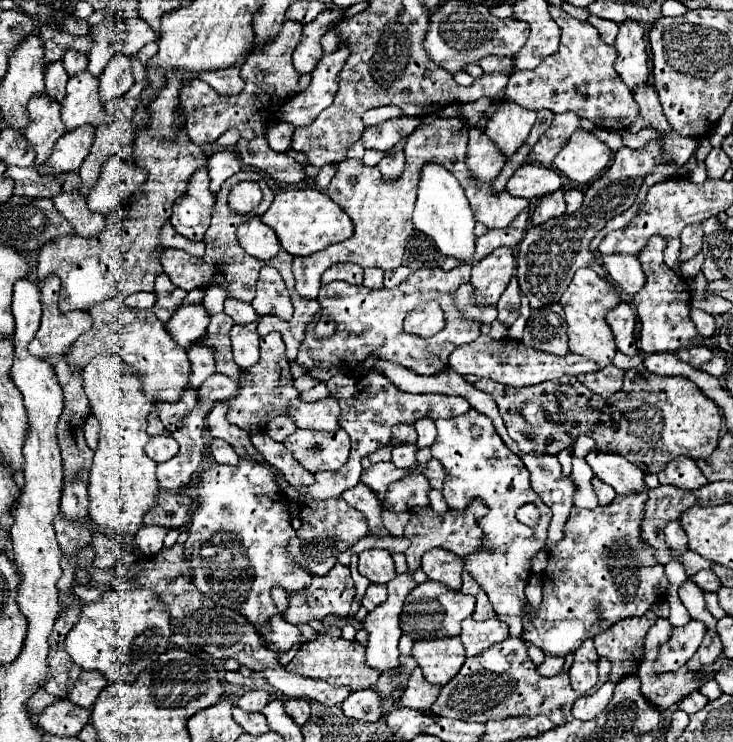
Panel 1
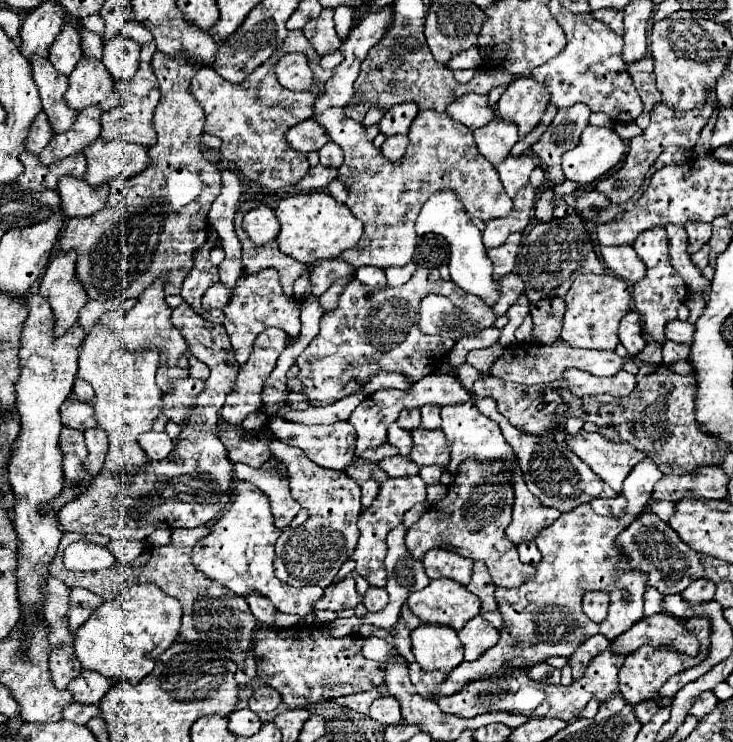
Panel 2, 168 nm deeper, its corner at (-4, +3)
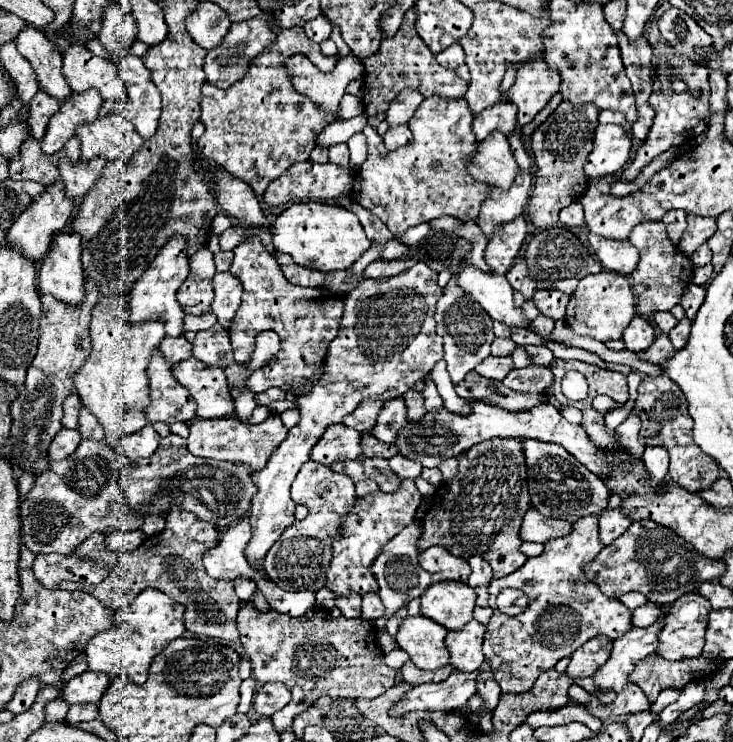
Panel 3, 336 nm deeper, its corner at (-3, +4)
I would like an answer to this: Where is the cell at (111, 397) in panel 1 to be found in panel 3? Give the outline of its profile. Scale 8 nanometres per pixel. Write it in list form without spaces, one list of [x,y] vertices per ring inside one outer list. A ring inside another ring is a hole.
[[[108,294],[92,310],[92,352],[82,366],[82,372],[76,374],[74,382],[84,406],[104,426],[106,442],[112,448],[122,436],[134,434],[148,424],[144,418],[146,402],[150,402],[146,368],[154,346],[162,342],[164,334],[166,332],[162,326],[162,318],[146,320],[142,324],[130,324],[130,300],[124,300],[122,294]]]

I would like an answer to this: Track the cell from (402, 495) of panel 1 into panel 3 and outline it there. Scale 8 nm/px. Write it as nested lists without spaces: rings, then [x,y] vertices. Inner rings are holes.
[[[404,480],[402,490],[398,494],[382,494],[380,490],[358,498],[350,508],[348,516],[340,522],[340,532],[332,536],[332,560],[326,572],[326,588],[334,592],[334,596],[350,596],[350,594],[366,594],[376,592],[378,584],[372,574],[372,562],[378,558],[380,550],[388,540],[392,540],[400,530],[404,530],[416,514],[422,494],[414,486],[414,480]]]

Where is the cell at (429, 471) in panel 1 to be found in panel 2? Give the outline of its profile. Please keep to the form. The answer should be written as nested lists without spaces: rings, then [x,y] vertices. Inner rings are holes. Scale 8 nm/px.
[[[427,465],[427,467],[421,467],[421,471],[419,471],[419,475],[423,477],[423,481],[425,481],[427,485],[439,483],[441,473],[443,473],[443,469],[441,469],[439,465]]]

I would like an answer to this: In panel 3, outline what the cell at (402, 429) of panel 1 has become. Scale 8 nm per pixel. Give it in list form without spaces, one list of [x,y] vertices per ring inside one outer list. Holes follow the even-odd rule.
[[[410,388],[410,390],[404,394],[404,400],[406,400],[406,408],[408,408],[408,420],[410,420],[410,422],[418,422],[418,420],[426,414],[424,400],[422,400],[420,392],[416,392],[414,388]]]

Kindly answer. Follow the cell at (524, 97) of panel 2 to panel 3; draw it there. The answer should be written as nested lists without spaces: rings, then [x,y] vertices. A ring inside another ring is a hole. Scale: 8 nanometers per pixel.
[[[542,54],[518,66],[516,82],[506,96],[518,106],[520,126],[530,122],[546,106],[546,102],[560,90],[560,82],[562,78],[558,70],[552,70]]]

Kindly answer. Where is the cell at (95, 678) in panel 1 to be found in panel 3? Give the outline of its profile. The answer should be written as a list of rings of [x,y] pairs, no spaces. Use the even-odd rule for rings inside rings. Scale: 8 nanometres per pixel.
[[[84,672],[66,684],[64,700],[68,704],[84,704],[84,702],[98,704],[108,688],[108,682],[110,678],[102,672]]]

